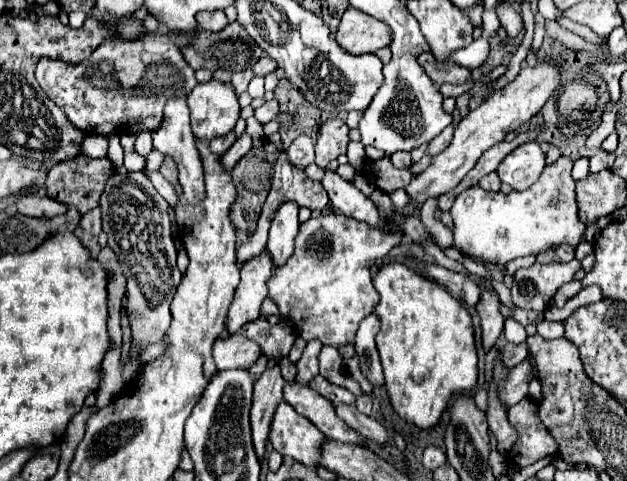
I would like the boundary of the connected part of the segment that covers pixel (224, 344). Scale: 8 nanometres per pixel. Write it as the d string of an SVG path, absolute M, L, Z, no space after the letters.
M235 334L229 338L219 338L213 346L213 358L219 370L233 370L233 368L249 368L261 356L259 344L249 340L243 334Z

